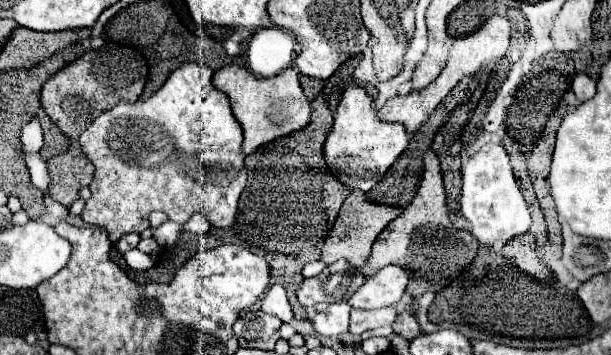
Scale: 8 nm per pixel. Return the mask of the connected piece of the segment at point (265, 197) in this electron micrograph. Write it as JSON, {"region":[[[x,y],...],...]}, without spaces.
{"region":[[[316,96],[312,100],[312,122],[304,130],[272,140],[260,146],[254,154],[246,156],[244,164],[248,170],[248,182],[240,198],[240,212],[236,216],[236,224],[230,230],[212,228],[202,238],[198,238],[192,232],[186,232],[182,242],[172,250],[164,250],[160,264],[156,264],[148,272],[140,272],[138,280],[142,284],[170,282],[176,268],[182,266],[184,254],[186,258],[190,258],[194,256],[194,252],[200,250],[210,250],[222,244],[238,244],[268,260],[270,284],[284,286],[294,310],[294,318],[306,320],[306,308],[298,304],[296,298],[296,288],[304,280],[302,268],[306,262],[320,258],[322,244],[334,220],[338,218],[340,204],[350,194],[350,190],[332,176],[322,156],[322,148],[326,136],[330,134],[332,122],[334,122],[334,114],[328,108],[326,100],[322,96]]]}

